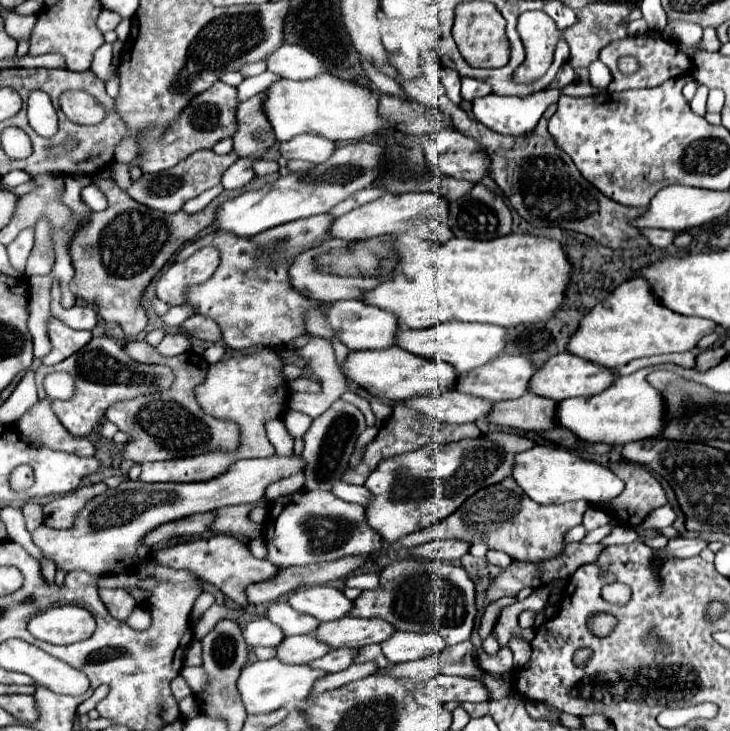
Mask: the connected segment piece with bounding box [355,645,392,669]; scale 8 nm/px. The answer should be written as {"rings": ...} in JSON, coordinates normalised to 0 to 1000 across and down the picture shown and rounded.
{"rings":[[[503,882],[503,885],[492,888],[492,896],[489,896],[486,907],[500,907],[500,904],[516,904],[519,915],[533,914],[537,911],[537,907],[525,896],[519,882]]]}

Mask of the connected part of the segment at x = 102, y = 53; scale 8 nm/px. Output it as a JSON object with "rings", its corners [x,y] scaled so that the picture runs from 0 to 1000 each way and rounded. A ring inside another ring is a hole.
{"rings":[[[144,59],[138,67],[133,67],[130,81],[127,81],[127,89],[125,89],[125,97],[127,97],[138,111],[144,111],[144,114],[149,111],[149,105],[152,105],[152,100],[155,100],[152,67],[155,67],[152,59]]]}

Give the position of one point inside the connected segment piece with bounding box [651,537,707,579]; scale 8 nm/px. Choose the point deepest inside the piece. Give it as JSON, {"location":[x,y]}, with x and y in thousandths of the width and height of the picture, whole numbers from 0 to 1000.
{"location":[926,750]}

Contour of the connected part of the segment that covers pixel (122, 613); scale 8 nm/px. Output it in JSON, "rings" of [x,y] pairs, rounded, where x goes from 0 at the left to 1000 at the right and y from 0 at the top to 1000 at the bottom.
{"rings":[[[138,806],[136,814],[149,839],[163,850],[171,850],[177,839],[188,830],[188,822],[171,806]]]}

